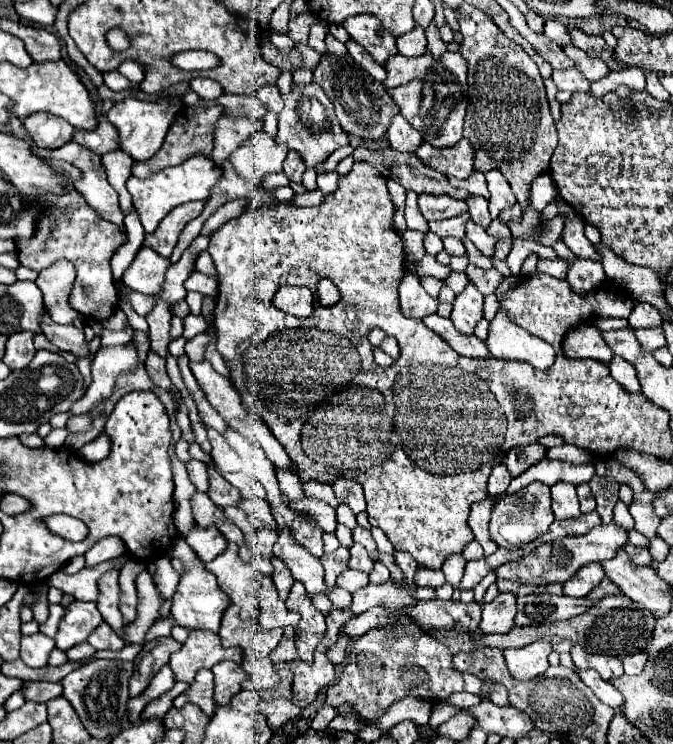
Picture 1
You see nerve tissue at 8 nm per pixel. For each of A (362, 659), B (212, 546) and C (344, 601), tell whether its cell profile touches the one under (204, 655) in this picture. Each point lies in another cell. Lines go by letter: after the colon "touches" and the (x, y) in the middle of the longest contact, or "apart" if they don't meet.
A: apart
B: apart
C: apart

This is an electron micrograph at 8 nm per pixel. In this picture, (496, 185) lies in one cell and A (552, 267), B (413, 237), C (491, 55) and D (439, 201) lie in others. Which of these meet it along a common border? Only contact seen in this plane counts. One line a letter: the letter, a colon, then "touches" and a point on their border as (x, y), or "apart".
A: apart
B: apart
C: touches (506, 180)
D: apart

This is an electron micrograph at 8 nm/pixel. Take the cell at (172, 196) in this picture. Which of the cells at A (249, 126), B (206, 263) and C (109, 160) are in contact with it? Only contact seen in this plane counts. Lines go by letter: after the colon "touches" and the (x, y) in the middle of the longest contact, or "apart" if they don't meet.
A: touches (214, 163)
B: apart
C: touches (129, 193)

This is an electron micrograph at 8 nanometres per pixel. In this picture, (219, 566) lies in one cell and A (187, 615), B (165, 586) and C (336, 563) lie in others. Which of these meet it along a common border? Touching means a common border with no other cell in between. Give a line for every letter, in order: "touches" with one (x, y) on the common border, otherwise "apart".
A: touches (218, 583)
B: apart
C: apart

